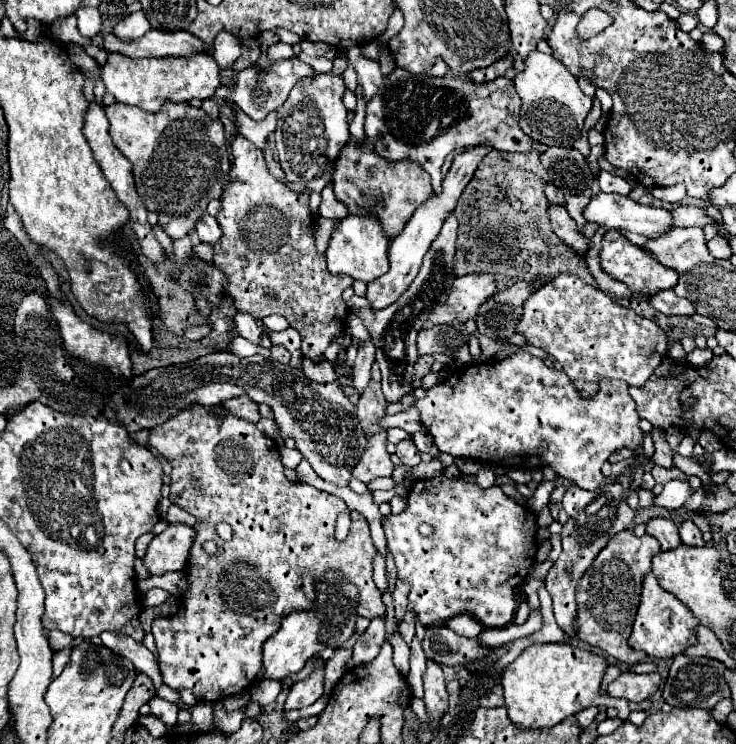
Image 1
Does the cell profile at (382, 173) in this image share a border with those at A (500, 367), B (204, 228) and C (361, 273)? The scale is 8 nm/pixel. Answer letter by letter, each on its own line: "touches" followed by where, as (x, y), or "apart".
A: apart
B: apart
C: touches (373, 217)

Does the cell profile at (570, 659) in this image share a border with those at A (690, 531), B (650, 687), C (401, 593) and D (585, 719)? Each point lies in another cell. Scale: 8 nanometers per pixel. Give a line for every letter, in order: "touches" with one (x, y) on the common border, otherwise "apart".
A: apart
B: touches (617, 696)
C: apart
D: touches (585, 708)

